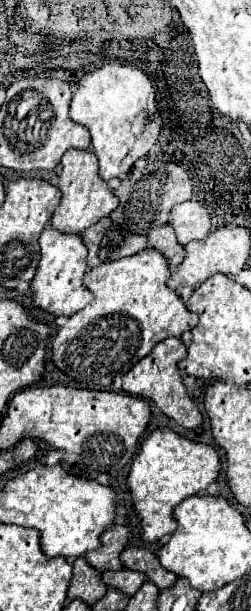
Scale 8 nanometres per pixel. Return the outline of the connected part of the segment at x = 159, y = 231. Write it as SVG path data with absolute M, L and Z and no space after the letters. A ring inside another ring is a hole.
M171 224L157 226L157 228L149 230L147 238L149 238L149 246L151 248L157 248L159 252L163 252L167 256L171 268L179 266L181 260L185 258L185 246L179 244L179 240L177 240Z

